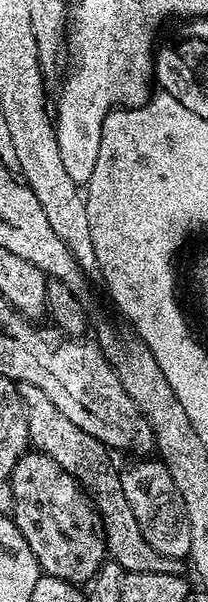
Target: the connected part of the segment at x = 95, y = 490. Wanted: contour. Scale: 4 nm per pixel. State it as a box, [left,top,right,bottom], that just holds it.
[19,383,182,574]

